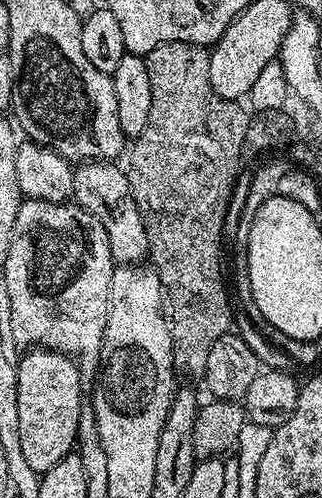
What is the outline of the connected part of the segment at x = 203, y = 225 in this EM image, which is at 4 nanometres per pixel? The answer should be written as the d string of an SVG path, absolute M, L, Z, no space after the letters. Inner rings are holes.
M176 41L165 43L146 54L151 88L149 123L145 123L145 131L134 138L131 162L125 165L131 194L147 232L149 261L163 284L176 366L182 372L184 369L187 373L199 375L206 374L209 347L233 329L233 301L225 280L223 224L235 181L241 172L239 160L245 157L246 129L252 122L252 118L247 116L248 110L243 110L239 101L230 101L213 91L213 83L209 83L210 58L210 52L204 46Z

